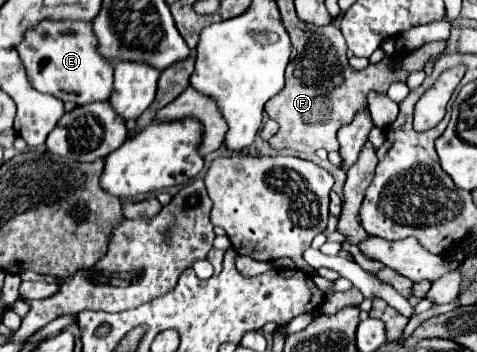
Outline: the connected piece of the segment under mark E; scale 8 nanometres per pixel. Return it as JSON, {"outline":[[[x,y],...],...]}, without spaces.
{"outline":[[[42,20],[38,26],[26,30],[16,50],[30,84],[38,92],[52,94],[62,102],[74,102],[80,106],[110,98],[114,64],[110,58],[102,58],[102,54],[98,54],[98,38],[90,22]]]}

